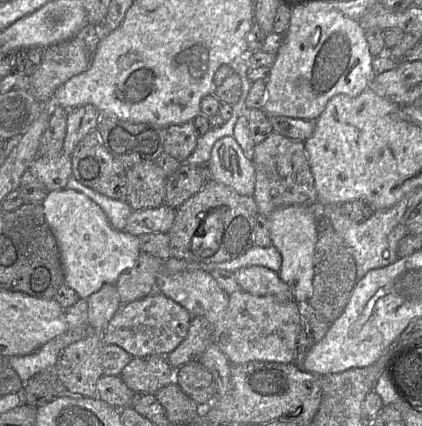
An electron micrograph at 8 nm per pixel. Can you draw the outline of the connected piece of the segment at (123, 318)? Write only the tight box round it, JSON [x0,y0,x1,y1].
[102,292,192,357]

